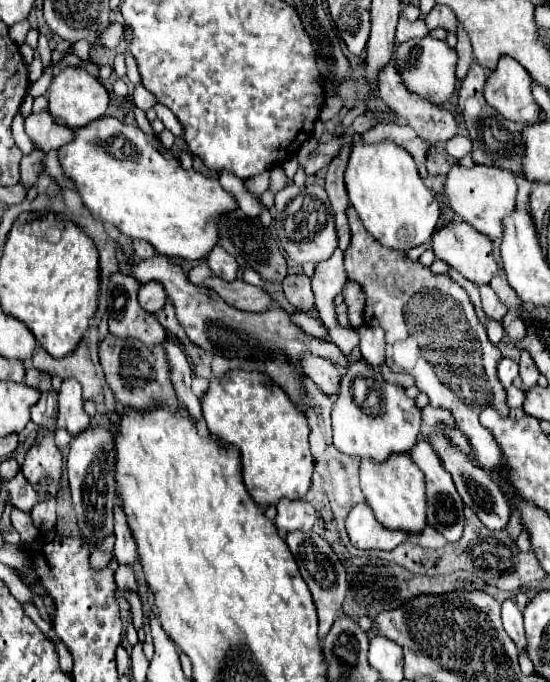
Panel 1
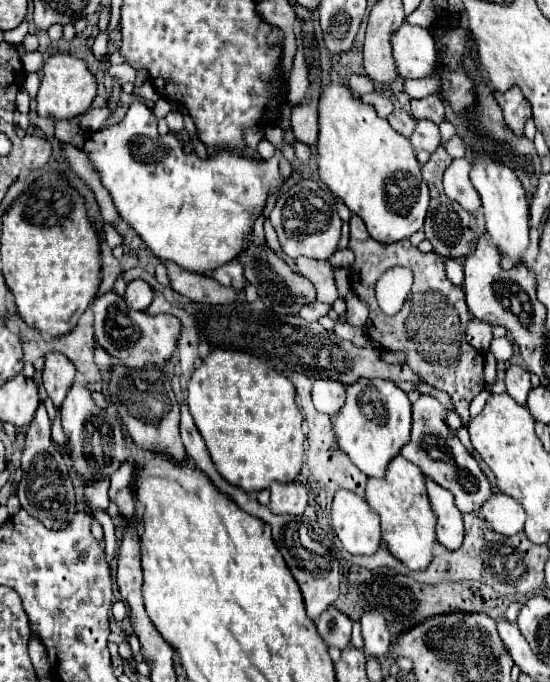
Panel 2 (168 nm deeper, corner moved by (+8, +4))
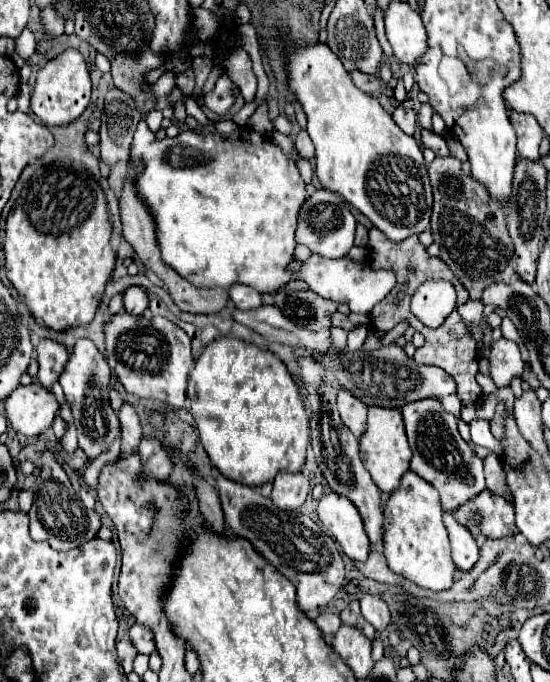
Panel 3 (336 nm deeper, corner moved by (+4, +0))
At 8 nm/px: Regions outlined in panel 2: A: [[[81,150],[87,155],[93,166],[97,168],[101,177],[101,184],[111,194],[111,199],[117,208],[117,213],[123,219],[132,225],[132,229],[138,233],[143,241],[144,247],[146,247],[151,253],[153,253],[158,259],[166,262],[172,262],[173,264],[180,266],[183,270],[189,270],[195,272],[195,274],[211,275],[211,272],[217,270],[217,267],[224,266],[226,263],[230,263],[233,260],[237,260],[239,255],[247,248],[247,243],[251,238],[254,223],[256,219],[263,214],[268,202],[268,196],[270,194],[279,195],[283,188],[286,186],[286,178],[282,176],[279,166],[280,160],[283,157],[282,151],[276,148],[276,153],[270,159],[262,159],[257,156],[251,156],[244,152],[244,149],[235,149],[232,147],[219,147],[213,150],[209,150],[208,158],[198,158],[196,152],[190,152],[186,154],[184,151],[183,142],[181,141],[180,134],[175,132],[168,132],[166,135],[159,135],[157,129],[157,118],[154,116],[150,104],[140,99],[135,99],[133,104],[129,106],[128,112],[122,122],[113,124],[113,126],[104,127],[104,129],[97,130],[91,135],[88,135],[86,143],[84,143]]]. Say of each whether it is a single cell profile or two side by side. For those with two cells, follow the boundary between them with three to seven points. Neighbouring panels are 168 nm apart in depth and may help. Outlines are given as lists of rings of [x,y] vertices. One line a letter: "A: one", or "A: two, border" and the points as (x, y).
A: one

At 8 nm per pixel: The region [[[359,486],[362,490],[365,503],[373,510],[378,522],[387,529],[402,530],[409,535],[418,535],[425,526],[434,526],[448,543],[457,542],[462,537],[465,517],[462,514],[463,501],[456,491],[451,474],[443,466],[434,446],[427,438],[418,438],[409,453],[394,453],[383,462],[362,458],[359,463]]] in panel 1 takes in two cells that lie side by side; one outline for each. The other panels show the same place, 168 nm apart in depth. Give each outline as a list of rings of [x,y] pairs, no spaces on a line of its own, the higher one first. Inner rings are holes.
[[[419,437],[413,448],[409,450],[409,456],[424,474],[427,524],[434,526],[448,543],[457,542],[462,537],[465,524],[465,517],[462,514],[464,505],[460,494],[456,491],[450,472],[443,466],[438,453],[427,438]]]
[[[394,453],[383,462],[360,459],[359,486],[376,520],[387,529],[402,530],[409,535],[424,531],[427,526],[425,478],[409,453]]]

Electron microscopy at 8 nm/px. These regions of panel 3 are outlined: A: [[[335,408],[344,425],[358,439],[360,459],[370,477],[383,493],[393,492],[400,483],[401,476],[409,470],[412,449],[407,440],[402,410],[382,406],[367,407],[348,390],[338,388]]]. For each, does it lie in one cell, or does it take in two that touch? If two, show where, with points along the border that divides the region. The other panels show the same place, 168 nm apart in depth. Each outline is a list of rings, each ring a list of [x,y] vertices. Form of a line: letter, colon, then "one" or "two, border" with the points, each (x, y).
A: two, border (367, 407), (365, 429), (359, 436), (359, 439)

